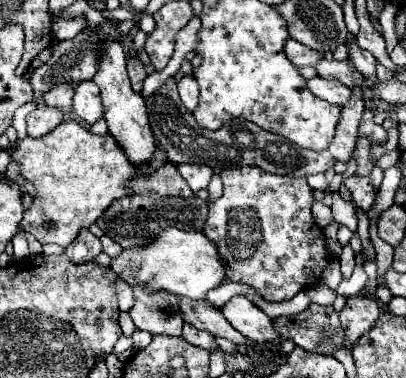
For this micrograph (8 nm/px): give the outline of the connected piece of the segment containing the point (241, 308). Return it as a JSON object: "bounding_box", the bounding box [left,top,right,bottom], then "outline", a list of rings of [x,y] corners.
{"bounding_box":[222,297,280,343],"outline":[[[232,297],[222,309],[224,317],[240,331],[244,337],[252,339],[254,343],[278,343],[280,335],[276,333],[272,321],[264,311],[260,311],[252,301],[246,297]]]}

